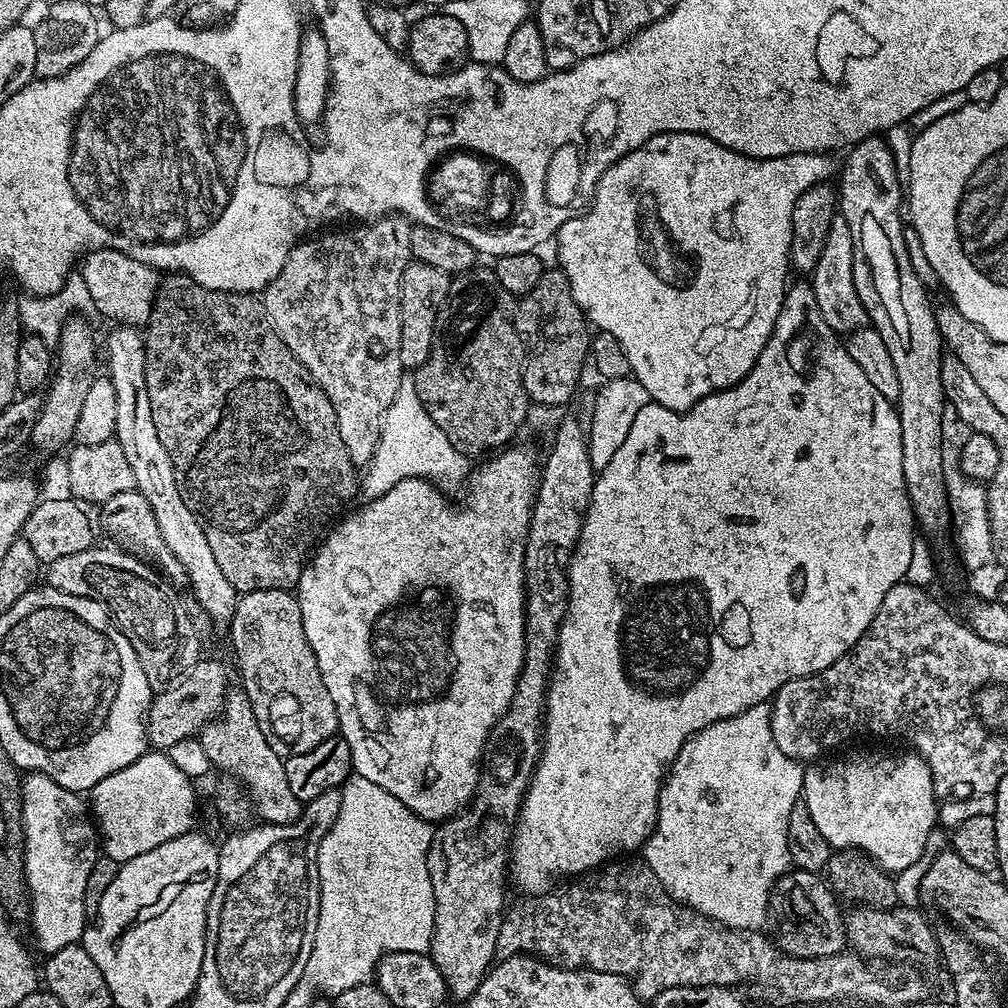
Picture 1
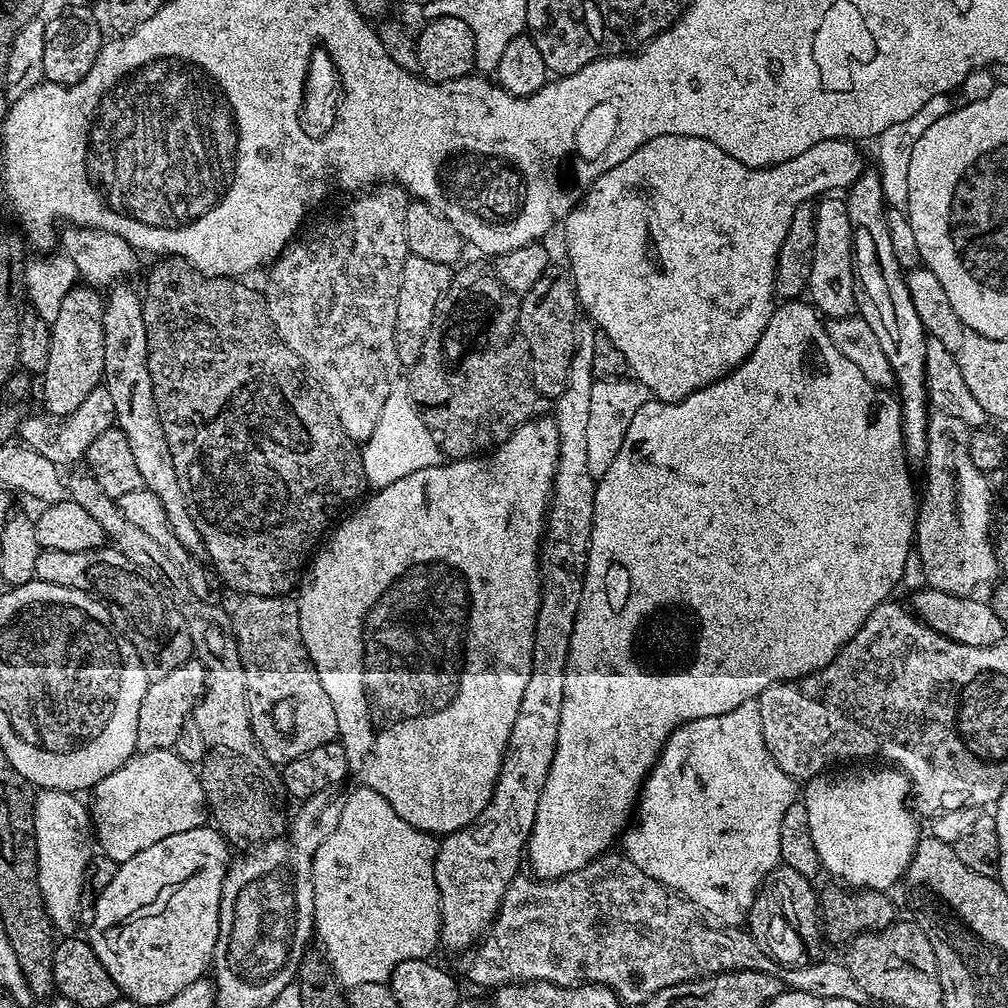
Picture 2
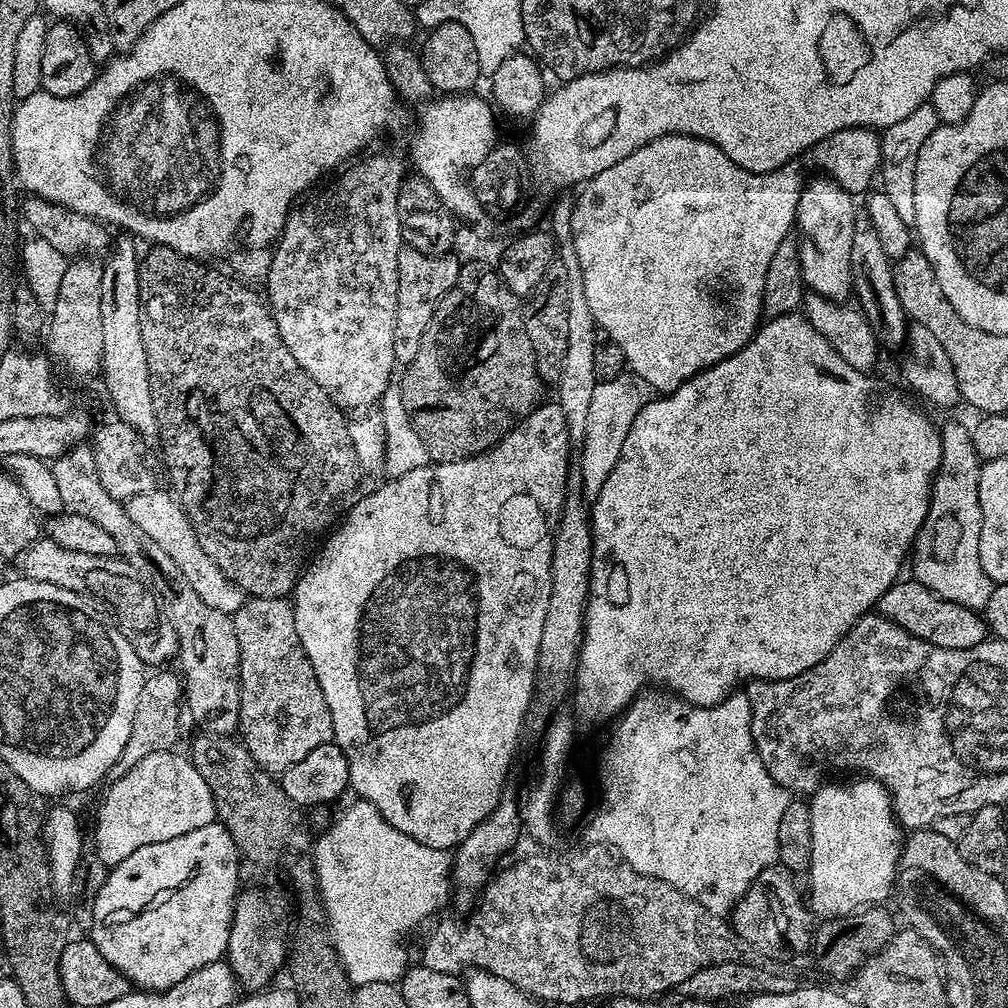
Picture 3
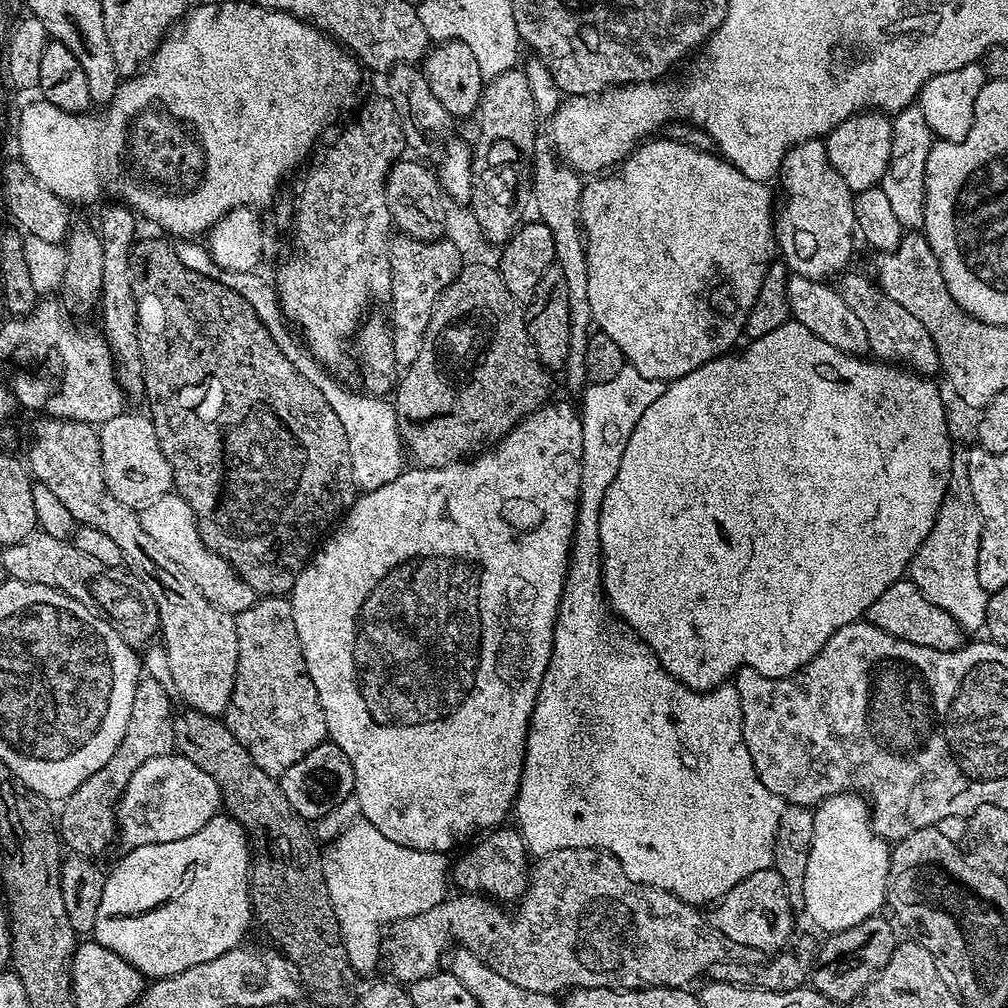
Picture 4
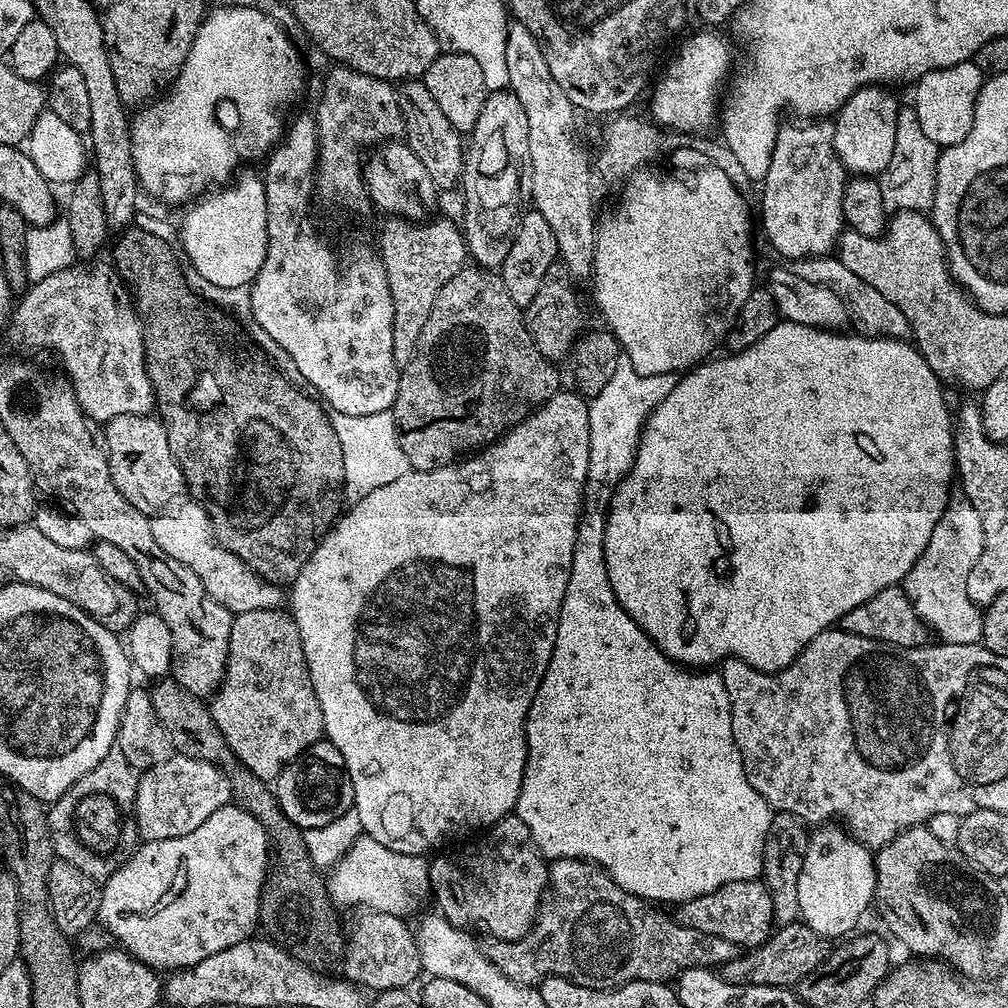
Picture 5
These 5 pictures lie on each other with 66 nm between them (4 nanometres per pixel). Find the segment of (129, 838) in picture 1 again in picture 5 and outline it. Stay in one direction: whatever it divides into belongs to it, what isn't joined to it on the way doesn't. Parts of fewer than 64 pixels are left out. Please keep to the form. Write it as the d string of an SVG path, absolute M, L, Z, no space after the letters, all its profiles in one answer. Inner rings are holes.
M173 754L166 762L151 768L138 782L134 815L140 840L165 840L190 834L190 830L198 830L214 810L226 806L231 800L228 776L217 764Z

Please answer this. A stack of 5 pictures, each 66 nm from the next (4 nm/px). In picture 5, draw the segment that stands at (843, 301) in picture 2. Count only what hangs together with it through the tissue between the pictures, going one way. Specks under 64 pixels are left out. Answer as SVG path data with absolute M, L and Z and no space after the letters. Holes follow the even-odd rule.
M816 118L811 122L796 122L800 124L788 124L785 123L778 130L778 138L774 142L774 154L770 154L770 170L766 170L764 179L762 181L762 187L764 187L764 193L760 196L760 212L758 208L758 220L764 223L764 232L768 235L768 240L772 243L772 248L780 256L785 256L788 262L796 260L806 259L810 256L826 256L829 255L840 243L840 233L845 231L846 223L844 221L842 200L843 190L846 183L846 173L842 162L838 158L838 154L834 150L834 130L832 124L827 119Z

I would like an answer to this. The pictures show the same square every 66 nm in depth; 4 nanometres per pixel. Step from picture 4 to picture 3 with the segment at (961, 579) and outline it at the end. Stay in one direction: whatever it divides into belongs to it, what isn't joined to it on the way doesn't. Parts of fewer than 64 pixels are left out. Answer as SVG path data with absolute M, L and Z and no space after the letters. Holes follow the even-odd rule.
M939 425L942 442L940 469L932 479L932 497L924 524L918 530L914 545L916 572L914 579L944 600L973 610L982 610L994 587L985 574L978 552L982 514L978 496L980 455L974 450L969 425Z

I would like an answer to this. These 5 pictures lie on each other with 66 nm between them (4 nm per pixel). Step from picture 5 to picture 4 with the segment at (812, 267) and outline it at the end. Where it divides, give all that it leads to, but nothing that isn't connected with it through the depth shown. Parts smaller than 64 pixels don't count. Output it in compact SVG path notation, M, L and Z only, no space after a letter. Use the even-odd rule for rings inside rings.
M853 270L845 271L838 280L838 287L846 306L861 319L866 329L867 344L871 355L882 362L909 366L919 375L932 376L939 371L934 340L914 314L907 313L898 302L890 298L873 279Z

